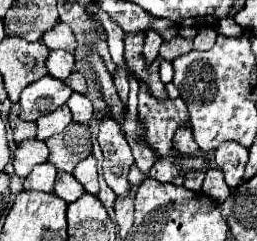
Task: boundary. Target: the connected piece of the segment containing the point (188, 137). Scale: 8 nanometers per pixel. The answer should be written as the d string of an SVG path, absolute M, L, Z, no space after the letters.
M178 128L174 138L172 138L172 144L182 156L192 156L198 150L198 146L194 144L194 136L192 136L190 128Z

